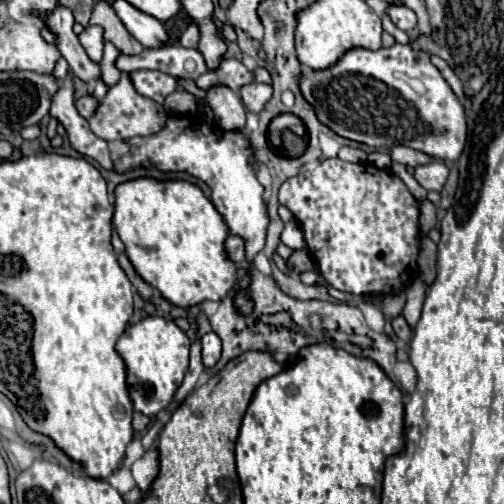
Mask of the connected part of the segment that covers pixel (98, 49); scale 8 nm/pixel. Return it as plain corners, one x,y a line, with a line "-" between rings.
87,26
81,36
81,46
85,48
85,52
95,60
95,62
101,62
101,56
103,56
103,30
99,26

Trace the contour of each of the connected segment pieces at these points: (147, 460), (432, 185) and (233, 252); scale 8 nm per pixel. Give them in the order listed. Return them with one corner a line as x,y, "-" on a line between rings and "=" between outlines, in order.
149,450
131,466
131,474
135,484
141,488
141,492
147,492
151,482
155,480
159,472
159,462
157,462
157,450
=
433,160
429,164
421,164
413,172
413,178
425,190
437,190
437,192
441,192
447,176
449,176
449,168
443,162
439,162
439,160
=
227,236
225,240
225,252
229,256
229,260
233,260
233,264
237,264
239,268
245,266
245,252
243,252
243,240
239,236

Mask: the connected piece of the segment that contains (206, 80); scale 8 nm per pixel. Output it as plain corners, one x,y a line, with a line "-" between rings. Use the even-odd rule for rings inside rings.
223,60
213,72
205,72
203,76
199,76
195,80
195,84
201,90
209,90
213,88
213,84
225,84
229,88
233,88
235,92
253,82
253,72
249,68
245,68
239,60

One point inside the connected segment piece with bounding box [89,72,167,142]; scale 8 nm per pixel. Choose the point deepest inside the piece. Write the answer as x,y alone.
123,113

